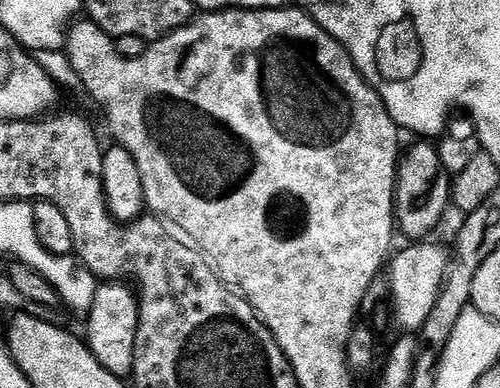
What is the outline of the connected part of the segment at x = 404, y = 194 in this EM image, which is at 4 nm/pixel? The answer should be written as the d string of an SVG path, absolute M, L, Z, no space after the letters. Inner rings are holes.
M415 142L411 149L406 149L400 159L395 181L395 223L400 233L404 232L411 242L423 242L443 220L451 204L451 185L448 173L441 163L440 149L435 149L431 142Z

